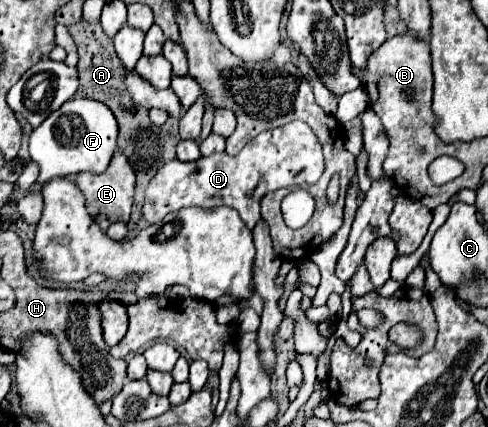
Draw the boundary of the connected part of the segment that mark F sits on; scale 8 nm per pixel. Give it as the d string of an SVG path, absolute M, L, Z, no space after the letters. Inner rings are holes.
M72 98L66 106L60 106L46 122L34 128L30 136L30 158L40 166L38 182L46 182L54 176L76 176L80 172L102 174L114 152L118 140L118 124L110 108L90 98ZM50 164L50 166L46 166ZM62 164L62 166L58 166Z

